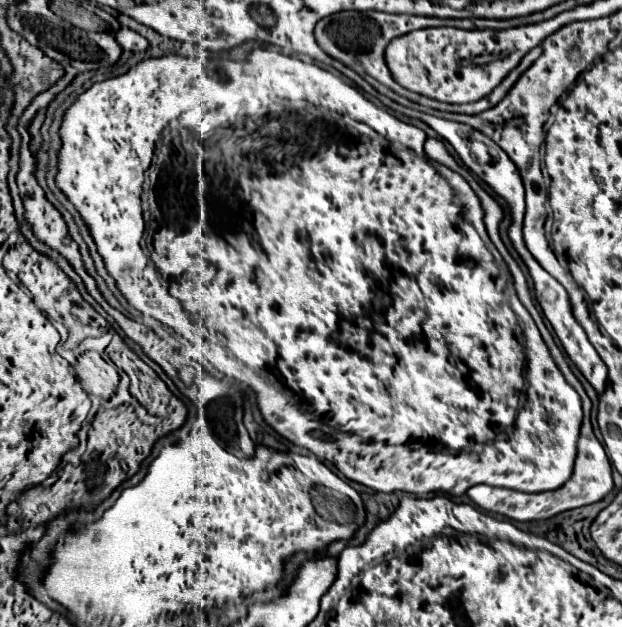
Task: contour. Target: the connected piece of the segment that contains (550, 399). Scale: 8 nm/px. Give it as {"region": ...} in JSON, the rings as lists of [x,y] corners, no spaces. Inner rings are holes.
{"region":[[[175,41],[172,53],[162,58],[144,60],[122,76],[96,82],[90,90],[80,94],[76,102],[66,110],[64,124],[60,128],[62,150],[58,164],[60,172],[56,176],[56,182],[90,226],[94,242],[98,244],[98,252],[102,254],[108,272],[114,276],[118,288],[128,298],[128,302],[134,308],[138,304],[143,314],[165,322],[168,329],[168,324],[174,326],[174,330],[180,334],[186,334],[190,330],[188,314],[184,310],[190,310],[190,316],[192,320],[196,320],[196,324],[208,320],[208,330],[216,332],[228,354],[240,362],[224,366],[228,368],[226,374],[254,388],[258,408],[264,420],[292,444],[308,448],[320,460],[328,460],[330,464],[334,464],[346,478],[360,482],[372,490],[388,494],[400,490],[408,494],[442,492],[448,496],[462,496],[474,484],[502,486],[520,492],[544,492],[560,488],[570,478],[576,460],[576,440],[580,438],[582,420],[580,396],[556,368],[532,316],[518,302],[512,280],[500,278],[500,271],[508,271],[502,256],[495,246],[494,252],[490,254],[478,232],[472,232],[472,226],[464,218],[462,204],[452,194],[450,184],[440,176],[432,162],[426,160],[426,134],[412,124],[400,122],[382,108],[376,108],[357,87],[346,83],[339,73],[316,66],[314,60],[308,56],[296,52],[285,53],[278,46],[264,43],[256,46],[249,58],[233,59],[230,51],[227,53],[227,60],[224,60],[211,56],[210,50],[202,48],[200,44],[196,44],[194,53],[194,45],[190,43],[192,42]],[[164,136],[166,158],[158,166],[160,174],[154,180],[156,204],[152,204],[154,210],[150,210],[150,218],[144,228],[140,200],[144,172],[150,166],[154,152],[160,150]],[[144,230],[148,230],[148,254],[152,256],[156,267],[149,255],[140,248]],[[252,368],[258,372],[276,372],[282,384],[294,392],[294,396],[288,396],[270,380],[264,380],[264,376],[256,376]],[[400,460],[404,460],[404,480],[400,480]]]}

